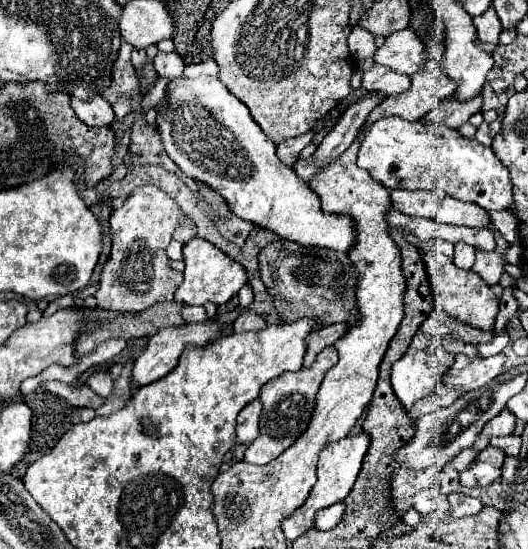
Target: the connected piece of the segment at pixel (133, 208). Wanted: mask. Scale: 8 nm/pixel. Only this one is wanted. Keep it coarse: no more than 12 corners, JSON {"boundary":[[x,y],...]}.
{"boundary":[[138,187],[112,211],[100,309],[134,313],[174,297],[166,249],[182,211]]}

